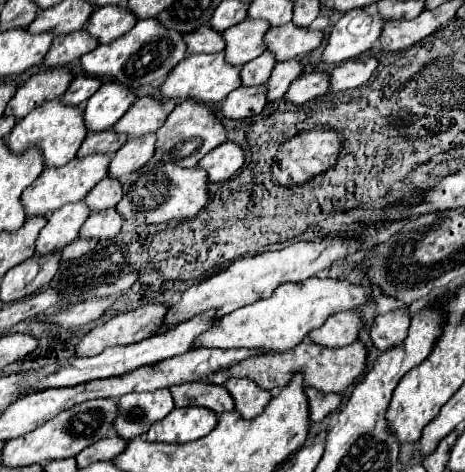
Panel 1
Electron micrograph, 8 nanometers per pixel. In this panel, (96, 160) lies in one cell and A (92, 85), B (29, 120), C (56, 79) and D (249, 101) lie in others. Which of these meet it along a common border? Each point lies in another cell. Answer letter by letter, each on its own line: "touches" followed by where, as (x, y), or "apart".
A: apart
B: touches (61, 164)
C: apart
D: apart

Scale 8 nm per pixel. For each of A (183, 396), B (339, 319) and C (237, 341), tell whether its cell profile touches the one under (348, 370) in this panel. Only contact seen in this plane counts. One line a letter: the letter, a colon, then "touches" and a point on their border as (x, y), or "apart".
A: touches (213, 384)
B: touches (328, 347)
C: touches (284, 350)

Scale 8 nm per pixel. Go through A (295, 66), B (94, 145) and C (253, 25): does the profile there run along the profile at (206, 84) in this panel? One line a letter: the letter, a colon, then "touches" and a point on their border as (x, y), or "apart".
A: apart
B: apart
C: touches (230, 62)

